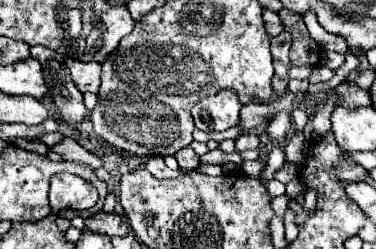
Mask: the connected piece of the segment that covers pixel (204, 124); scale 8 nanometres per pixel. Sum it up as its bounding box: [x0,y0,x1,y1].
[193,89,241,131]

